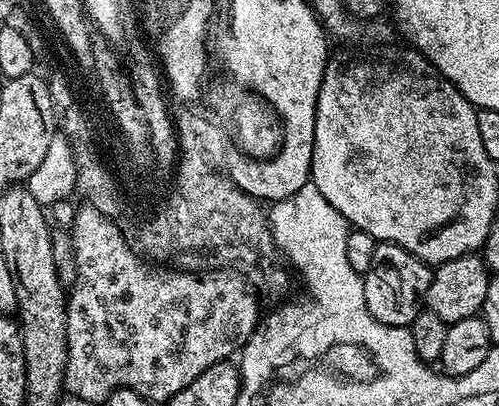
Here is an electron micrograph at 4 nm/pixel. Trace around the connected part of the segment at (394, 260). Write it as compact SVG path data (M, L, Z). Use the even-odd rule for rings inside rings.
M377 244L370 271L362 274L366 307L374 319L383 325L411 326L413 319L422 312L424 296L432 282L433 270L408 253L401 245Z

